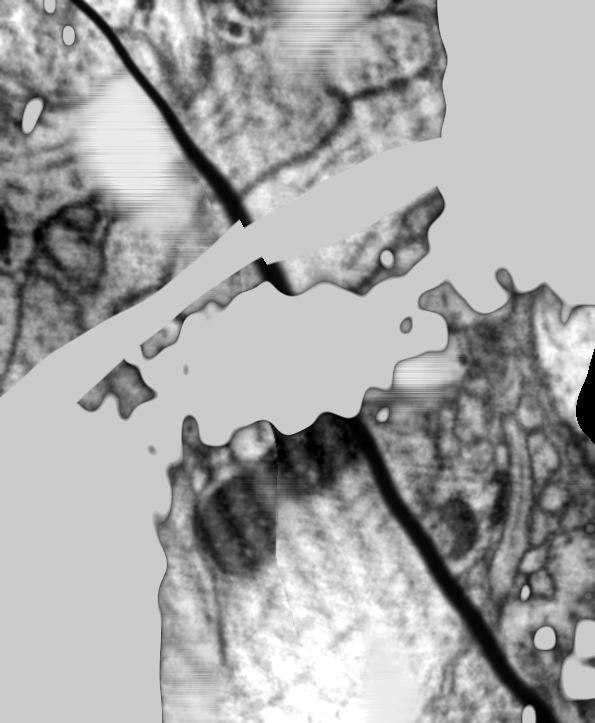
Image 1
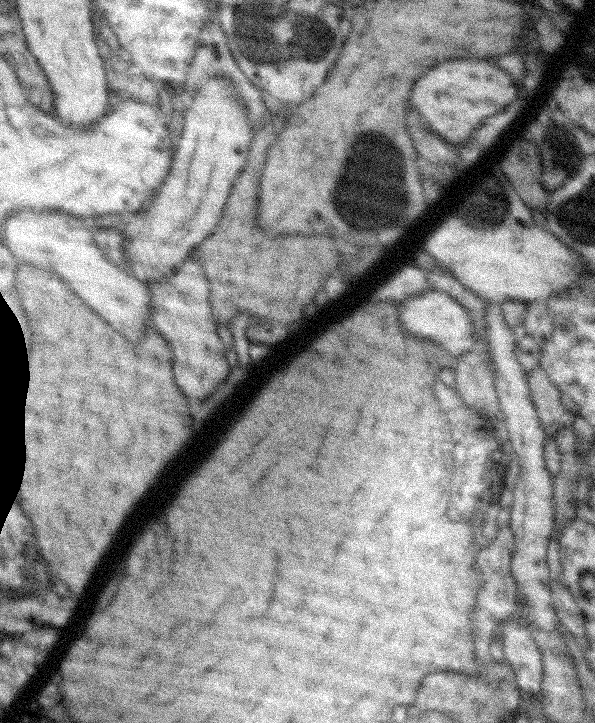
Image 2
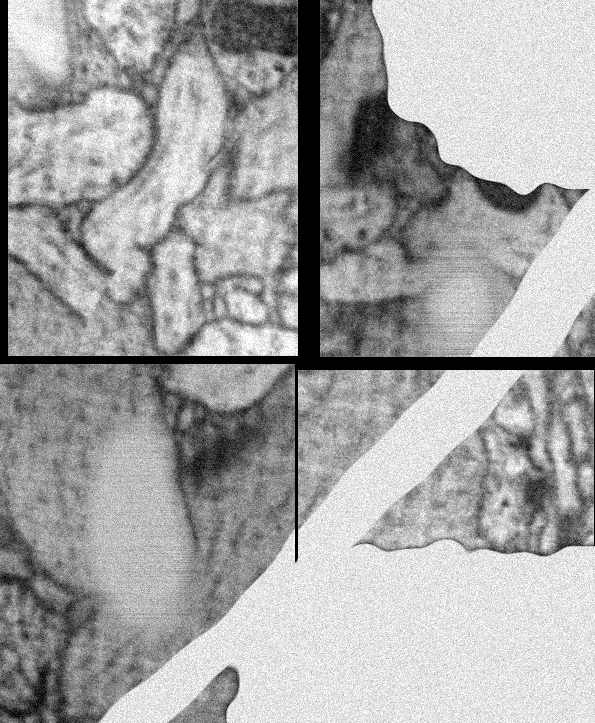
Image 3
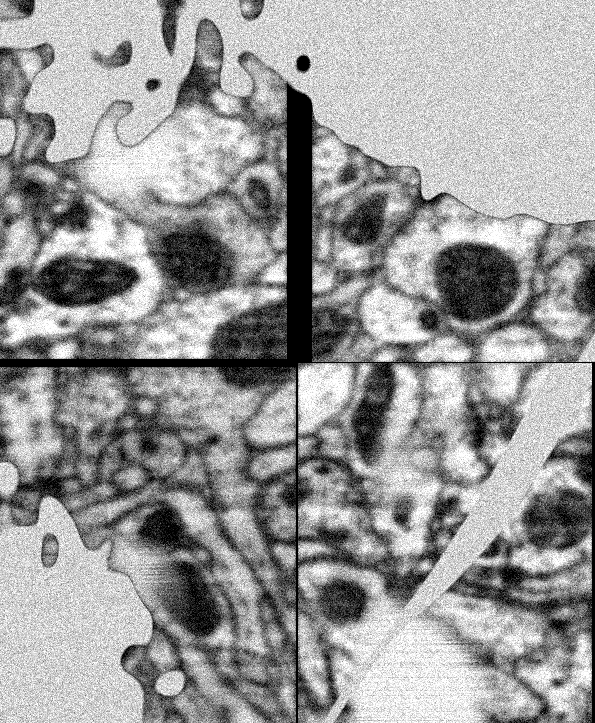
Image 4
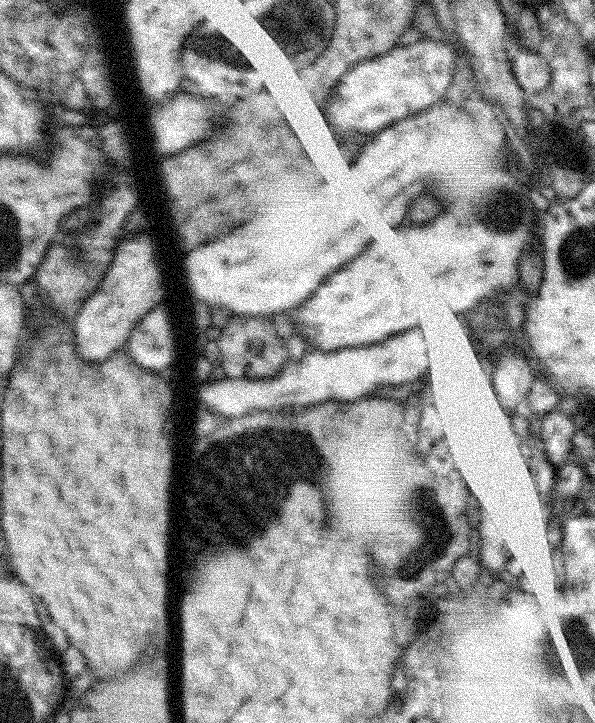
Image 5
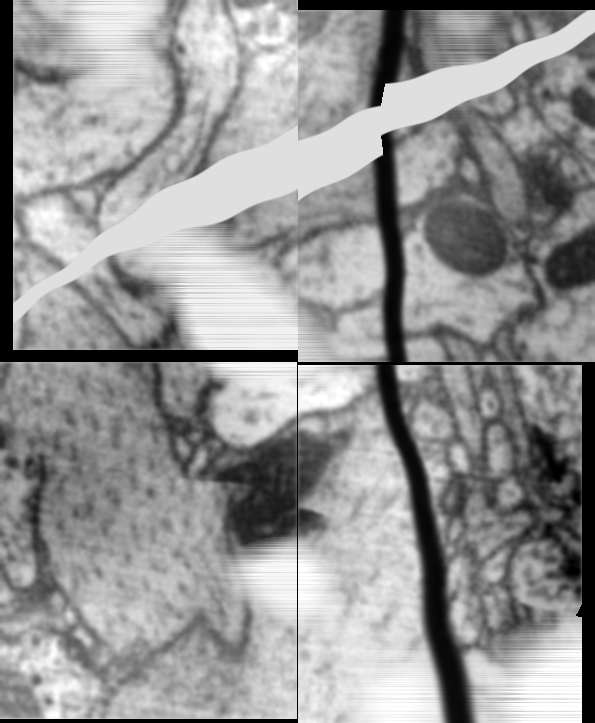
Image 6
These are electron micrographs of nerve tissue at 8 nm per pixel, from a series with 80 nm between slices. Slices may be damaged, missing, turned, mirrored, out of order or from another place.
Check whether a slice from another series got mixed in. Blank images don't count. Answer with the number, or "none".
4

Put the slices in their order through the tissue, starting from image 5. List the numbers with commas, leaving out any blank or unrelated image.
5, 1, 6, 3, 2

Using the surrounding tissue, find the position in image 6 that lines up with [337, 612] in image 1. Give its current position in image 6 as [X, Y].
[347, 642]

